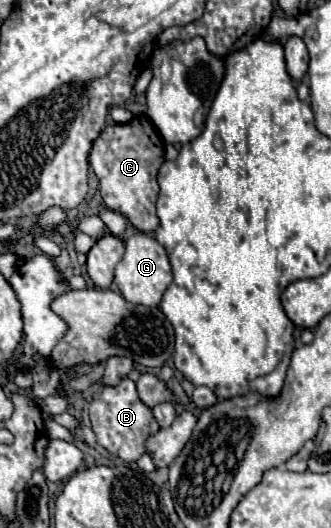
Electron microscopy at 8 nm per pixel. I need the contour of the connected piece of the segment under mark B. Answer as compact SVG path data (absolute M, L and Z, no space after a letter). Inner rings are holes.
M126 377L116 387L106 387L100 393L100 397L90 403L90 421L98 445L128 463L136 463L146 453L144 441L148 439L148 425L152 419L154 419L152 411L140 401L136 393L136 385L130 377Z

